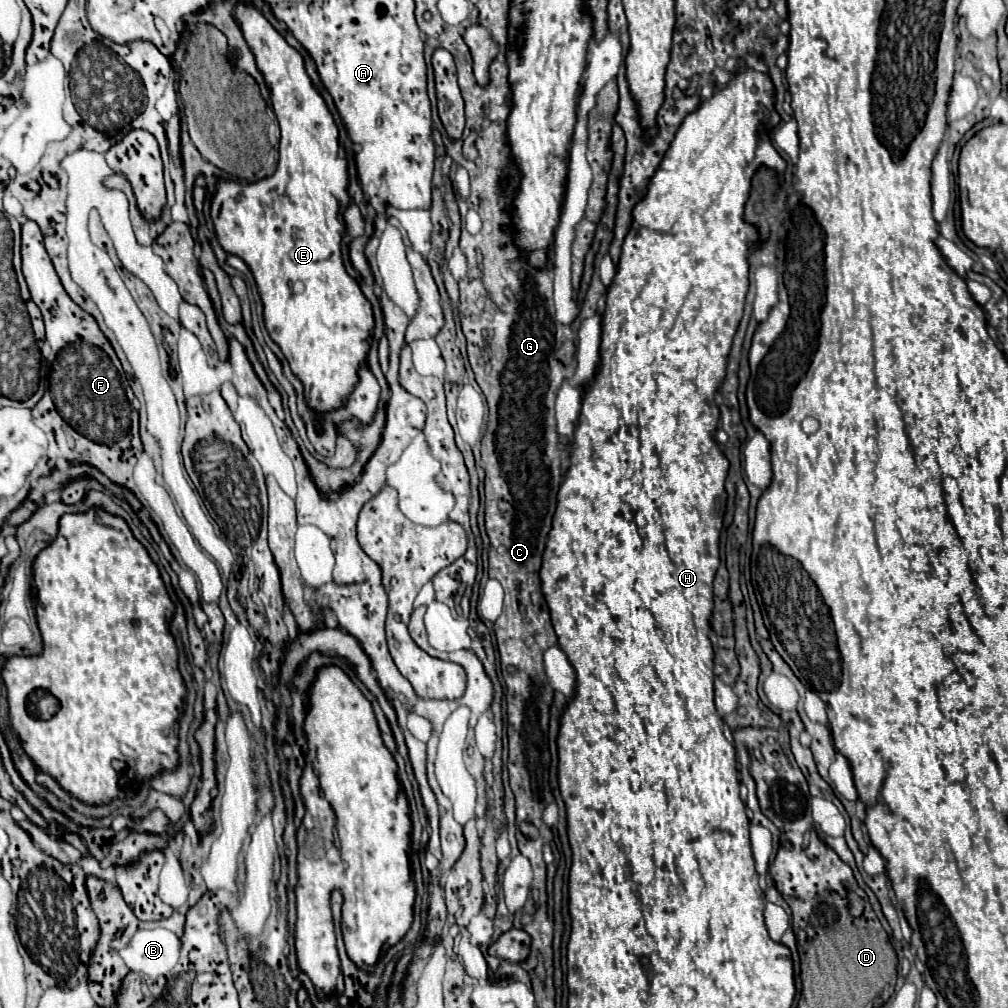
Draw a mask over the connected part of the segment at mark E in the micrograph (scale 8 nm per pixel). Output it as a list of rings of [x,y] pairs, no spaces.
[[[240,3],[234,15],[240,21],[242,33],[270,89],[272,109],[280,125],[280,161],[270,179],[252,183],[248,187],[250,197],[242,197],[240,183],[226,179],[220,181],[214,195],[214,205],[220,205],[214,227],[222,249],[230,255],[238,255],[250,267],[264,303],[264,325],[272,341],[288,359],[292,373],[302,381],[306,405],[320,417],[336,411],[348,401],[358,383],[358,371],[366,363],[370,349],[368,339],[372,339],[374,329],[372,307],[362,295],[358,283],[346,273],[340,253],[340,239],[344,233],[340,211],[344,211],[352,201],[346,193],[346,155],[340,155],[338,127],[334,125],[324,99],[312,87],[302,55],[284,41],[284,37],[264,19],[258,9]]]

